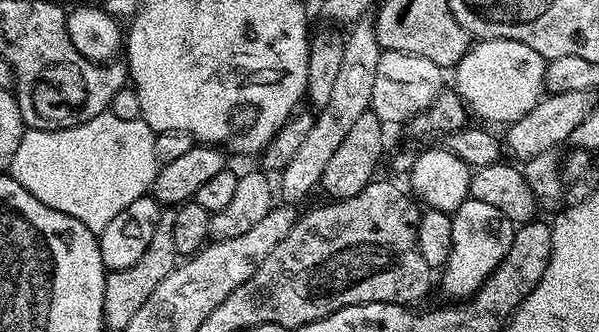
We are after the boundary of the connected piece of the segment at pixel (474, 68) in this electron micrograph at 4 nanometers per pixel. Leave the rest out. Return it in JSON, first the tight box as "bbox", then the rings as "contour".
{"bbox":[453,39,546,127],"contour":[[[479,39],[454,66],[453,89],[474,116],[476,113],[483,121],[506,127],[521,119],[521,115],[529,115],[540,97],[544,96],[546,70],[545,58],[525,43],[513,39]]]}

